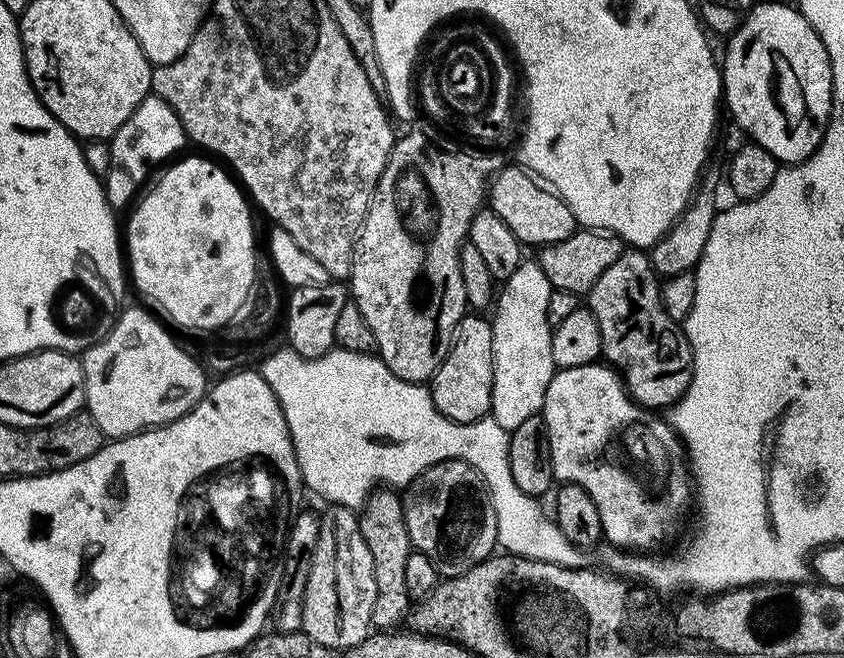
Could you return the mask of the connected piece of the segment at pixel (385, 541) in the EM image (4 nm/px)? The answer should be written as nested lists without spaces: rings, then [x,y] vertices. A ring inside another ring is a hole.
[[[377,490],[369,496],[358,512],[362,538],[370,546],[370,558],[374,558],[374,586],[376,601],[372,626],[376,630],[392,630],[397,627],[396,619],[403,617],[410,608],[410,597],[406,590],[406,558],[414,551],[406,522],[404,521],[404,502],[396,490]]]

